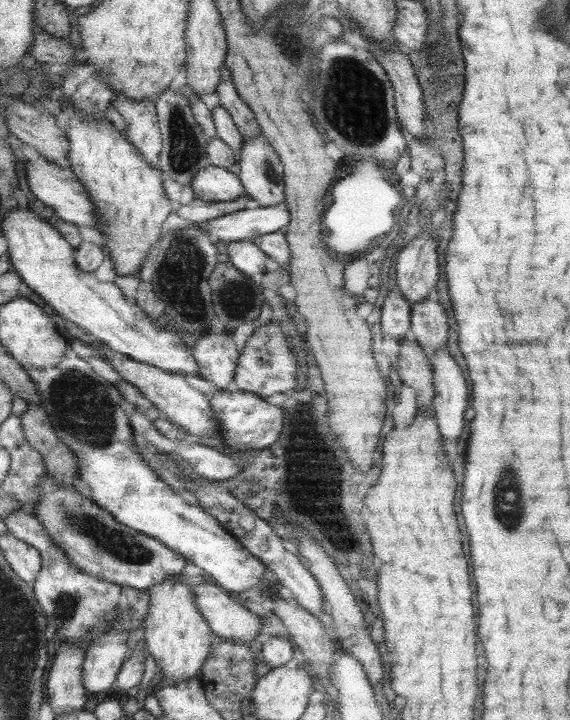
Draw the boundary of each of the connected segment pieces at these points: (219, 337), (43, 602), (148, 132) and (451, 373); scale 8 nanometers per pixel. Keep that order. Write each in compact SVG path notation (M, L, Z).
M209 332L195 341L191 356L199 377L225 391L235 370L238 353L229 332Z
M21 507L6 517L2 521L8 529L8 534L26 542L40 554L41 566L31 585L35 600L41 606L47 622L55 626L53 643L80 642L87 632L92 631L106 614L111 613L117 606L117 599L121 594L120 587L77 570L48 538L43 525L39 524L28 509Z
M113 95L107 110L116 110L125 122L122 133L127 142L132 146L149 166L157 169L154 165L162 147L154 99L140 100L135 102L121 95Z
M443 347L437 349L429 357L433 372L433 394L430 407L432 408L434 419L443 442L442 447L447 449L449 442L456 441L457 436L461 434L463 426L463 410L467 408L467 386L461 368L457 362L449 356L449 351Z

